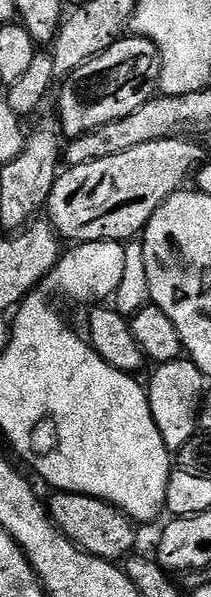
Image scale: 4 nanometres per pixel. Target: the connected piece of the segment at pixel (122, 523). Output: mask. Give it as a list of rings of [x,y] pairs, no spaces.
[[[61,491],[53,494],[54,498],[48,501],[48,513],[56,528],[69,539],[78,549],[83,549],[93,557],[103,557],[105,561],[115,563],[131,556],[135,552],[134,544],[138,541],[138,533],[135,522],[131,521],[121,509],[98,497],[89,497],[83,493],[64,493]]]

